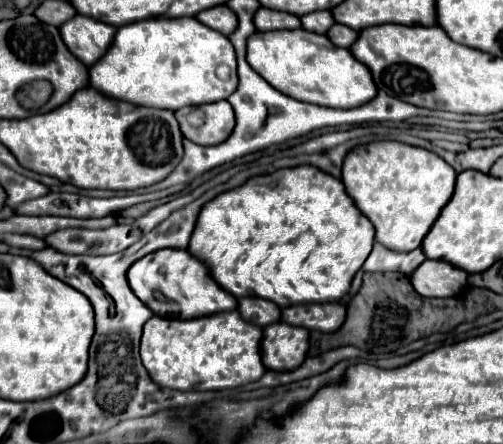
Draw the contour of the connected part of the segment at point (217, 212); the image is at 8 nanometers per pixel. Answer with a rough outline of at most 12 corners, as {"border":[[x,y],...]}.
{"border":[[316,166],[254,176],[188,252],[236,298],[338,302],[374,244]]}

